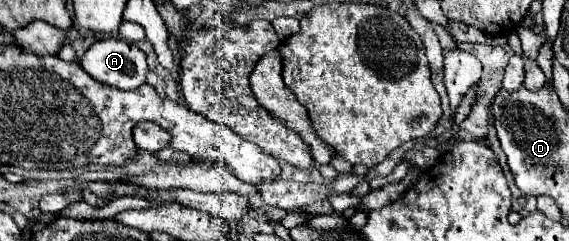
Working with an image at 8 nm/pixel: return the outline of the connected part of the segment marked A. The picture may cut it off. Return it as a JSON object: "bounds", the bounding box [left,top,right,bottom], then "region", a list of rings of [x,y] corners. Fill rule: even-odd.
{"bounds":[80,38,146,90],"region":[[[104,38],[94,42],[82,56],[80,66],[98,82],[134,90],[146,82],[146,56],[134,44],[118,38]]]}

